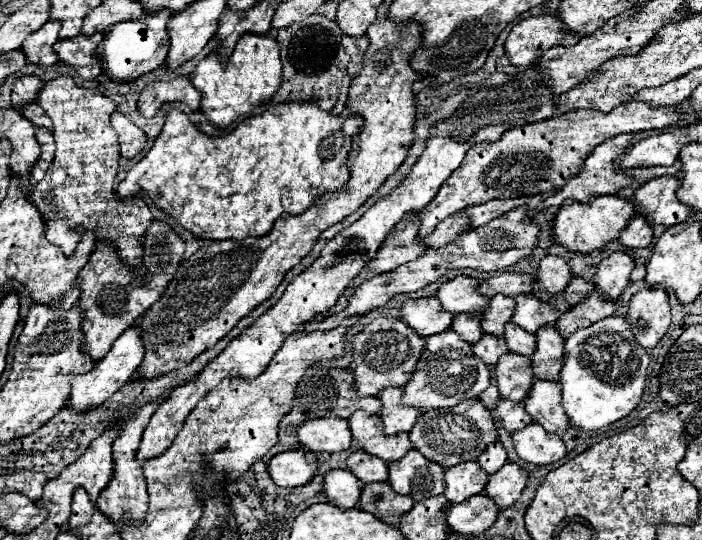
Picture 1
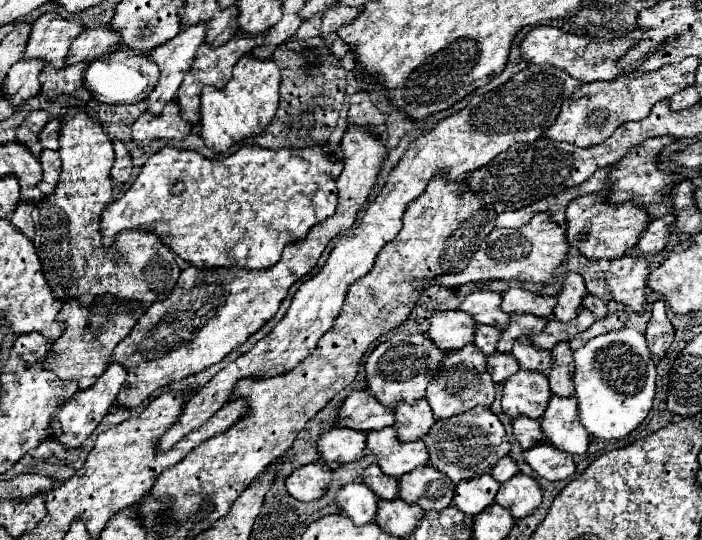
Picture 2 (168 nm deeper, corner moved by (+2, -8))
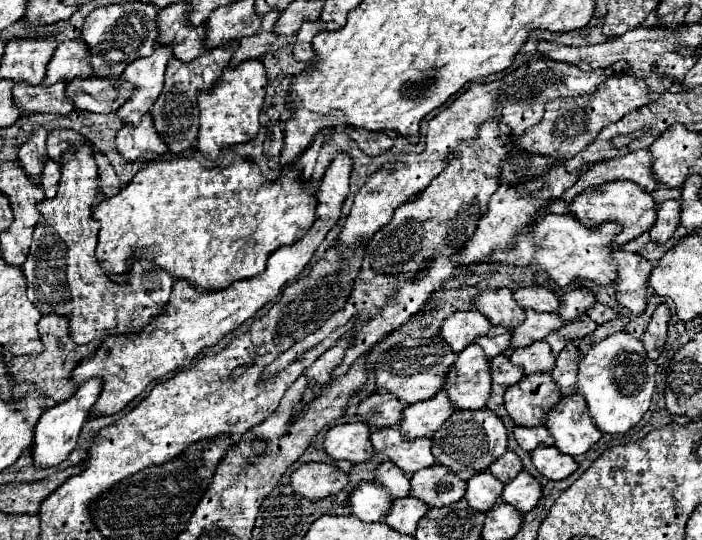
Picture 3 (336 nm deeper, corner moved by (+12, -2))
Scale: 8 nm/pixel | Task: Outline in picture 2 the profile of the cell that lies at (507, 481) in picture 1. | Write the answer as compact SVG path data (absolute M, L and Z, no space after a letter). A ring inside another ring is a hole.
M516 474L500 486L496 494L496 504L510 510L510 514L518 520L522 516L528 516L542 504L542 490L534 478L526 474Z

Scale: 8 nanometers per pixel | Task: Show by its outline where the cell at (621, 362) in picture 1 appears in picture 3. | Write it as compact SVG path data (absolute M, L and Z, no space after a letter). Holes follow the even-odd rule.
M608 334L600 344L594 344L578 366L578 392L584 396L590 418L600 432L622 434L636 426L650 408L656 388L656 364L646 356L642 342L628 334Z

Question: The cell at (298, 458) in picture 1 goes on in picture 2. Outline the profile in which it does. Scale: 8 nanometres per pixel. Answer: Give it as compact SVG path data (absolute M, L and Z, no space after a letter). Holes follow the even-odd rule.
M314 462L294 470L292 476L286 480L286 488L294 498L302 502L312 502L326 494L330 480L332 480L332 470L328 466Z

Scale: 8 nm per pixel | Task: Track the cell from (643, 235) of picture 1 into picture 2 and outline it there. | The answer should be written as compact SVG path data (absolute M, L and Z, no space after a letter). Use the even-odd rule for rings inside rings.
M668 214L668 216L662 216L658 220L652 220L646 228L646 232L640 236L640 242L638 242L638 250L642 254L658 254L666 248L666 244L670 242L670 224L674 224L674 216Z

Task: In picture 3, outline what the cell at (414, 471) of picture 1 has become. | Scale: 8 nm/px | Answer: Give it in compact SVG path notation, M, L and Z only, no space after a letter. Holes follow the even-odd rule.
M434 464L412 474L410 486L410 496L420 498L430 508L442 508L464 496L466 482L452 476L448 468Z

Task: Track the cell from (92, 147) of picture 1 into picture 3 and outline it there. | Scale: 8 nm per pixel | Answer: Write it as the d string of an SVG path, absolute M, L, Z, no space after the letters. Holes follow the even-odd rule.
M70 146L60 158L60 172L62 178L56 198L46 198L36 204L42 222L34 228L32 246L22 266L28 282L28 300L34 302L42 314L68 316L72 340L76 344L104 340L110 334L140 332L140 328L146 326L152 316L160 314L162 306L168 302L174 280L148 258L136 258L132 262L124 284L108 278L94 256L98 226L92 218L92 202L100 184L92 146Z

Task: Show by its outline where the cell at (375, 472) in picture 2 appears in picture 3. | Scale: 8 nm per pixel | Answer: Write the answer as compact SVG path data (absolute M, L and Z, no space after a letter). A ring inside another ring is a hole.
M382 462L374 470L374 478L380 486L384 486L394 498L404 498L410 494L410 476L402 474L400 468L396 468L392 462Z

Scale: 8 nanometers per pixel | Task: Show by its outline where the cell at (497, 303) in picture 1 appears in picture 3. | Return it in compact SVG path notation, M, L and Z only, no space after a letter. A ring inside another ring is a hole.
M526 310L524 322L520 326L512 328L512 342L510 342L510 348L506 350L506 354L516 350L518 346L528 346L536 340L544 340L548 334L552 334L552 330L558 330L562 324L564 322L560 320L560 316L556 312L536 314L534 310Z

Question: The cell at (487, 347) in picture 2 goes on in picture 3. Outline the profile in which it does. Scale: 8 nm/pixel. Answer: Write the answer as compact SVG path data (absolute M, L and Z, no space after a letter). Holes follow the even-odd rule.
M492 326L486 336L480 336L476 340L476 344L490 358L496 356L496 354L504 354L506 348L508 348L508 342L510 342L510 330L508 328L502 328L502 326Z

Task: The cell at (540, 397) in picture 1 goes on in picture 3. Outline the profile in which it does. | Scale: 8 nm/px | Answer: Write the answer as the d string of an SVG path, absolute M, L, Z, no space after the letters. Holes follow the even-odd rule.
M580 394L564 396L546 414L544 426L552 434L554 446L570 456L584 454L602 436L602 432L592 426L592 418L588 418L588 410Z

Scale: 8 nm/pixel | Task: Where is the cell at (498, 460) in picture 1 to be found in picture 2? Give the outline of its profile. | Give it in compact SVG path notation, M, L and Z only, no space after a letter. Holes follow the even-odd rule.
M504 456L494 468L492 468L492 478L494 480L498 480L498 482L506 482L506 480L510 480L514 474L518 474L520 470L518 470L518 466L516 466L516 462L510 458L510 456Z

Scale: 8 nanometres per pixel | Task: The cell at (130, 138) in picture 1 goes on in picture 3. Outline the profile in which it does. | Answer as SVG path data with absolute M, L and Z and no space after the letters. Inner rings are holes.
M98 152L96 156L96 164L98 164L98 180L100 180L100 188L106 196L114 196L118 192L118 186L120 186L120 180L112 168L112 164L108 162L106 154ZM108 188L116 188L116 192L108 192Z

